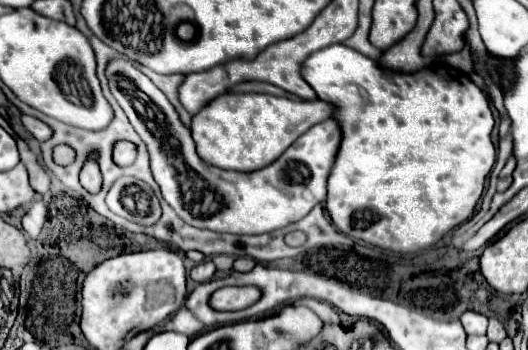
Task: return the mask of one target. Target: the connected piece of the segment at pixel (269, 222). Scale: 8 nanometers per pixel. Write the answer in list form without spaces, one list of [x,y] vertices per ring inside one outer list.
[[[126,58],[110,60],[106,66],[106,78],[108,78],[110,92],[114,94],[114,98],[126,112],[134,130],[140,134],[140,138],[148,146],[152,174],[162,190],[162,198],[174,208],[174,212],[186,224],[192,224],[192,226],[204,228],[204,230],[214,230],[214,232],[230,232],[230,234],[266,234],[266,232],[284,228],[284,226],[304,218],[316,204],[326,200],[326,180],[330,176],[332,164],[336,160],[336,154],[338,154],[338,148],[342,142],[342,130],[334,118],[328,118],[328,120],[312,126],[270,166],[256,170],[256,172],[248,172],[248,174],[230,172],[230,170],[220,170],[220,168],[208,166],[206,162],[202,162],[196,156],[190,130],[180,122],[180,118],[178,118],[176,110],[172,108],[172,104],[168,102],[168,98],[130,60],[126,60]]]

